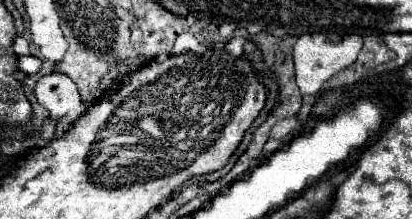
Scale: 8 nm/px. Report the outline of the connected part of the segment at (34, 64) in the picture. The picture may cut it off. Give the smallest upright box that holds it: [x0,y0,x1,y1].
[19,55,43,75]

